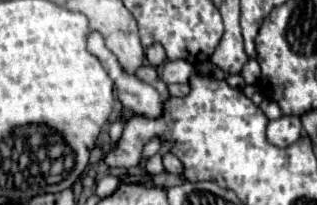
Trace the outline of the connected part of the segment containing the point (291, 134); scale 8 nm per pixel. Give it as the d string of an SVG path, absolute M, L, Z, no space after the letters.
M283 115L267 123L267 141L277 147L287 147L301 137L301 119L295 115Z

